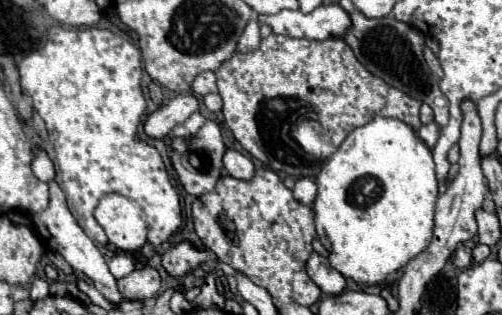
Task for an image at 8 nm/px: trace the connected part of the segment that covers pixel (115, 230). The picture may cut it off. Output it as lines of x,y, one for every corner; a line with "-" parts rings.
109,192
99,200
95,220
105,230
109,242
119,250
141,250
147,242
147,224
135,200

